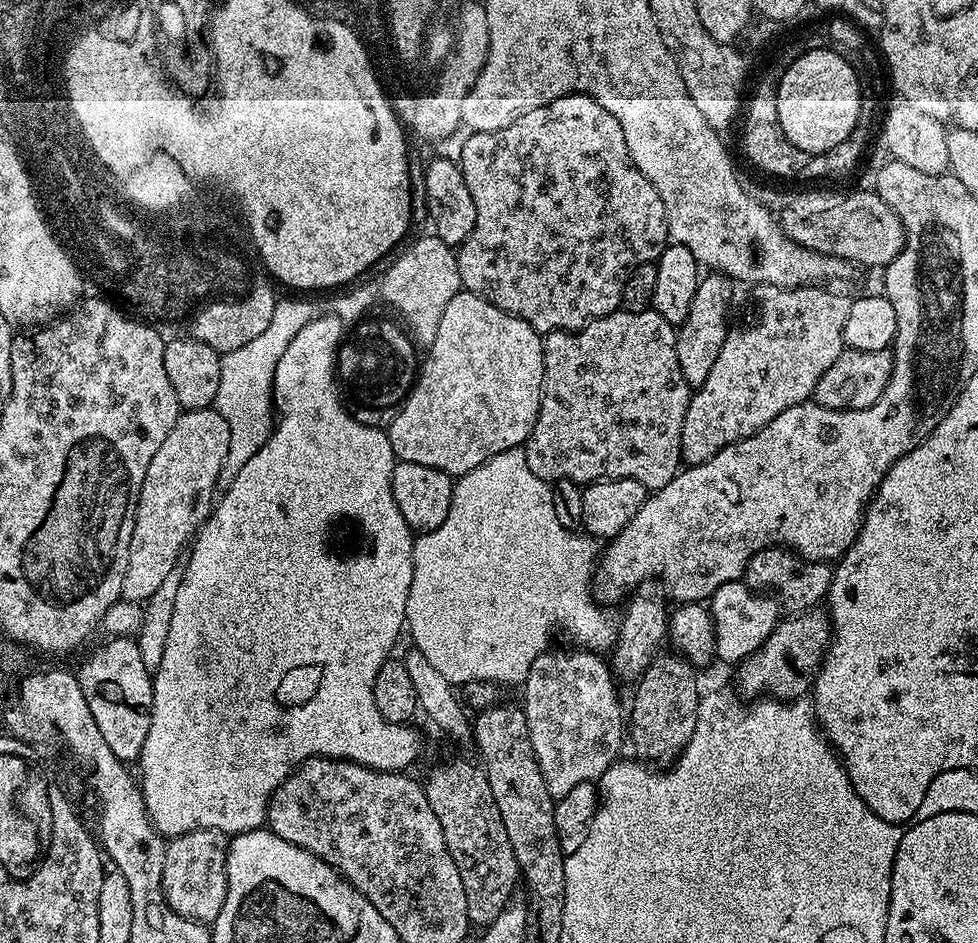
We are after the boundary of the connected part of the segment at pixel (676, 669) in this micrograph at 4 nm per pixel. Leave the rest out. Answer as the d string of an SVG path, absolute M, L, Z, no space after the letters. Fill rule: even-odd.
M658 654L650 666L635 681L636 693L632 696L632 716L630 712L630 748L641 761L652 766L668 766L675 761L683 748L690 742L698 722L702 689L696 685L697 669L685 657L679 654L664 656Z

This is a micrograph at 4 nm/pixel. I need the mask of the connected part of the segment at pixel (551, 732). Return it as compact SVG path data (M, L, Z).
M579 646L571 647L565 652L542 652L538 658L534 658L522 685L522 707L526 714L530 742L542 770L546 790L550 790L554 798L570 794L574 786L599 781L608 767L616 763L621 755L620 747L626 744L626 716L620 713L620 700L612 686L614 677L609 665L595 651Z

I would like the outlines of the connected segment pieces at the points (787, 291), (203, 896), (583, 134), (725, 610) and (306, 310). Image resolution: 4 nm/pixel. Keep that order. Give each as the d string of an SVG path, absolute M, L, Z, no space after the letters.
M761 284L755 289L756 308L760 311L756 321L745 328L733 327L729 331L706 382L702 382L702 386L691 393L686 422L682 422L680 443L680 459L685 465L701 464L714 458L718 450L762 430L762 426L778 418L782 410L790 410L790 406L798 406L813 399L818 378L822 378L822 374L826 374L826 370L838 362L838 354L842 354L846 347L844 327L852 300L836 291L840 290L828 286L775 288L772 284Z
M203 828L171 837L164 845L162 866L162 891L170 910L187 920L197 920L199 924L215 924L218 914L222 914L222 902L226 902L228 879L224 867L227 857L225 833Z
M573 94L554 98L546 106L538 106L538 110L522 114L502 130L474 132L465 137L460 156L458 155L458 163L466 178L466 190L470 190L470 198L474 198L476 221L474 230L463 244L459 245L456 252L456 265L463 291L472 292L483 300L489 300L503 312L522 318L533 330L541 334L571 332L584 327L592 320L617 311L628 275L638 266L659 260L670 243L668 219L662 206L662 198L658 198L654 186L640 173L638 166L634 166L630 150L626 146L626 137L622 134L622 126L618 126L618 118L614 118L610 110L602 110L602 106L594 102L594 98Z
M743 579L726 582L714 590L710 611L716 635L716 660L719 663L739 665L756 653L766 638L770 638L782 619L782 609L775 599L767 600L764 596L767 595L757 594L749 588Z
M284 300L277 303L274 316L270 318L270 324L262 334L246 346L238 346L238 350L230 350L223 353L220 358L220 377L218 378L218 394L216 395L215 409L226 420L226 426L230 432L230 448L226 450L226 460L220 470L219 483L227 486L258 454L258 450L268 441L268 437L274 431L274 397L272 383L274 382L274 370L278 366L278 358L286 354L286 346L318 315L318 309L304 300Z

